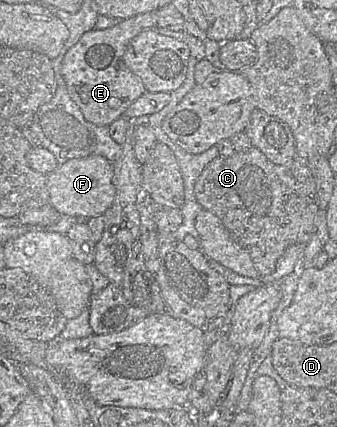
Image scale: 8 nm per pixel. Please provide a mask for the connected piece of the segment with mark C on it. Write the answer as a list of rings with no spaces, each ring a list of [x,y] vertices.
[[[251,146],[230,156],[218,155],[210,161],[195,183],[195,197],[203,208],[213,212],[230,232],[233,239],[245,249],[259,275],[272,274],[279,258],[294,244],[306,246],[314,233],[319,210],[316,183],[307,159],[295,157],[290,163],[277,165],[258,148]]]

